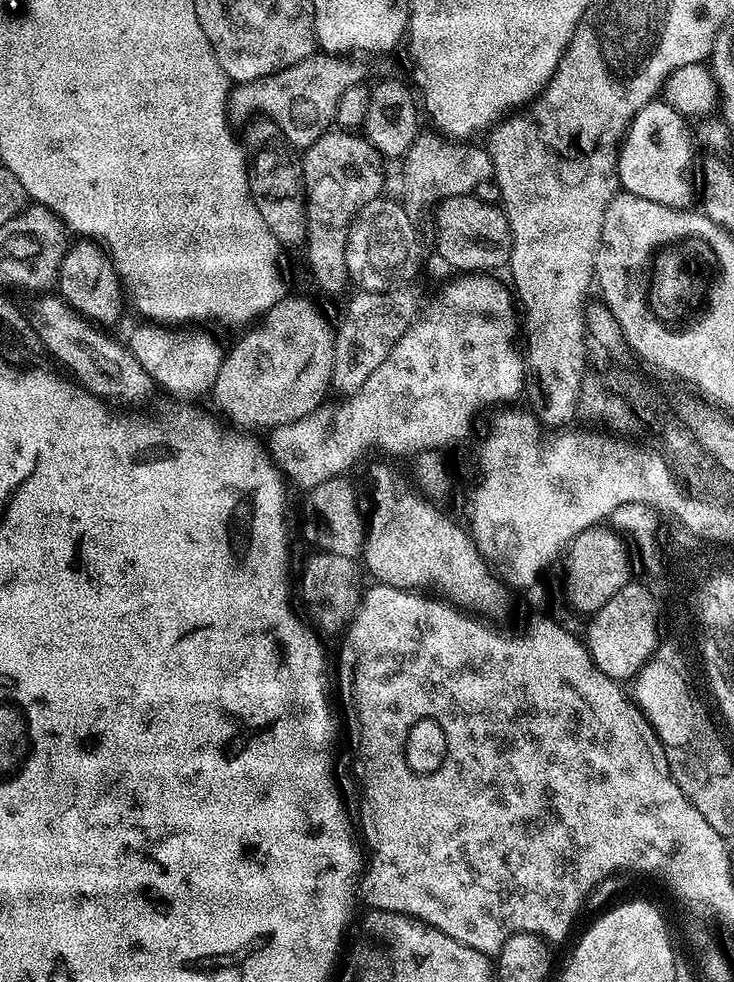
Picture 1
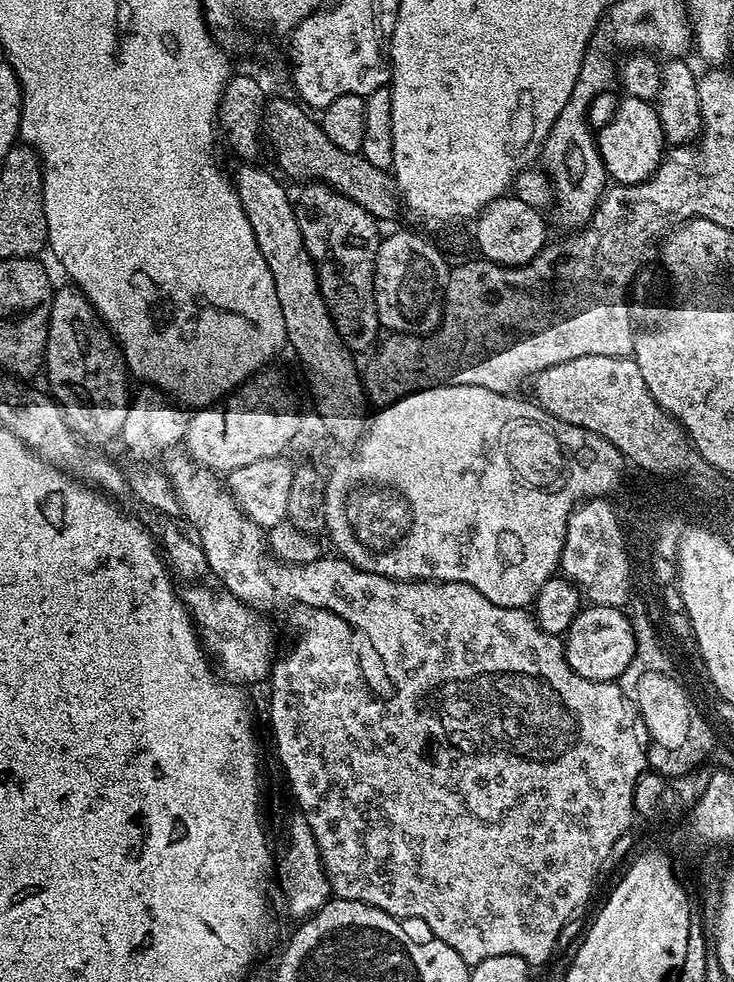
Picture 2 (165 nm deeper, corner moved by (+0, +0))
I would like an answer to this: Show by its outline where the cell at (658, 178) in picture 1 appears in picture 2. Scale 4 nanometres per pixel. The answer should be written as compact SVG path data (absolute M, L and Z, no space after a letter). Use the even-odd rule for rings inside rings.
M624 96L616 113L598 128L596 146L604 163L604 171L616 184L638 184L648 180L660 167L664 158L666 141L662 122L649 101Z

